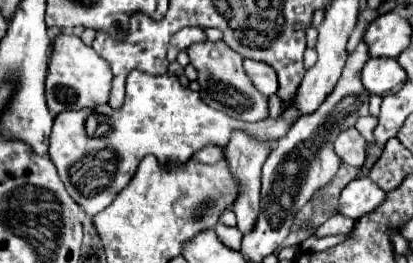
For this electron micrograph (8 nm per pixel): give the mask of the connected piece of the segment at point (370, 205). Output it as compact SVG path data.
M357 178L341 192L339 200L339 214L349 216L353 220L359 220L365 214L371 214L383 200L387 198L387 192L379 190L375 182L369 178Z

